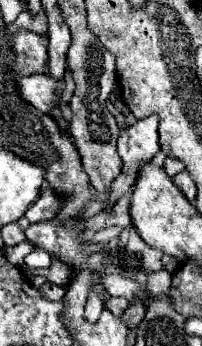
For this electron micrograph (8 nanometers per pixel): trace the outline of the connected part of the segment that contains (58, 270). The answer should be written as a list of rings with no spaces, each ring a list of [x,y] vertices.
[[[54,260],[50,268],[44,269],[31,269],[24,265],[22,271],[25,278],[30,281],[36,276],[44,276],[44,278],[48,278],[48,282],[52,282],[56,286],[62,286],[62,288],[66,288],[68,286],[68,280],[72,278],[72,268],[60,264],[60,260]]]

